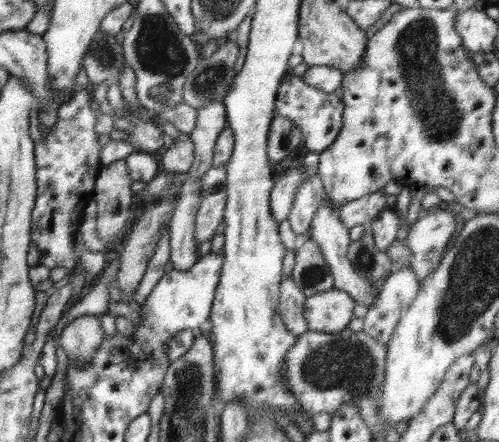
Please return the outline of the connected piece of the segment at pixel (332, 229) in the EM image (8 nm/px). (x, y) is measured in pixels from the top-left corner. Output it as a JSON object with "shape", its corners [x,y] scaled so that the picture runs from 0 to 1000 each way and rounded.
{"shape":[[[643,462],[627,491],[619,538],[637,552],[651,593],[657,597],[667,627],[669,652],[697,663],[709,676],[709,683],[737,690],[737,697],[745,695],[754,672],[758,672],[758,658],[745,658],[743,645],[749,647],[749,643],[729,636],[721,631],[721,624],[713,622],[709,606],[695,586],[695,563],[703,552],[703,543],[699,538],[699,518],[681,500],[679,480],[667,475],[663,464]]]}

